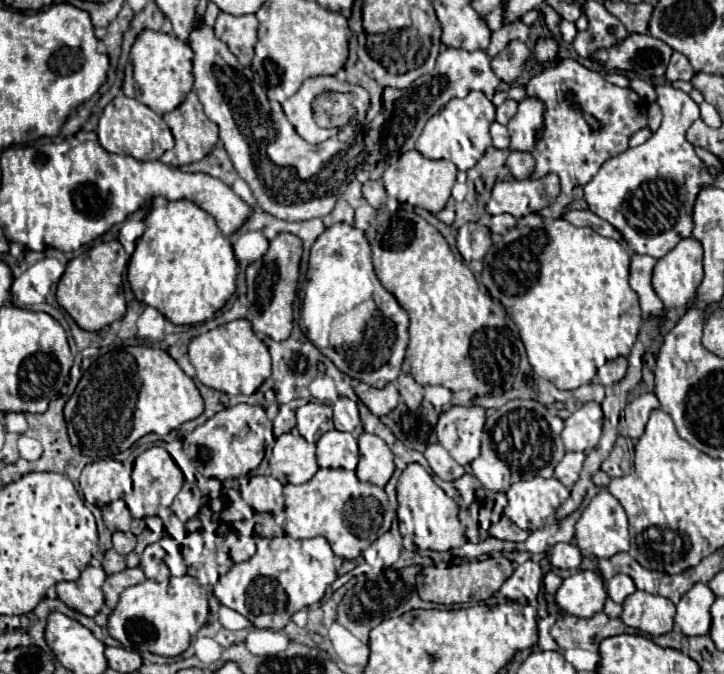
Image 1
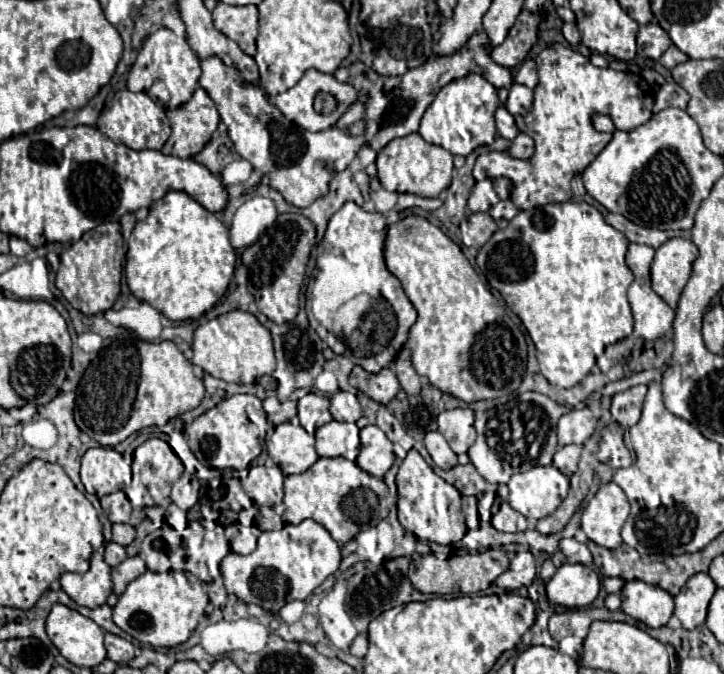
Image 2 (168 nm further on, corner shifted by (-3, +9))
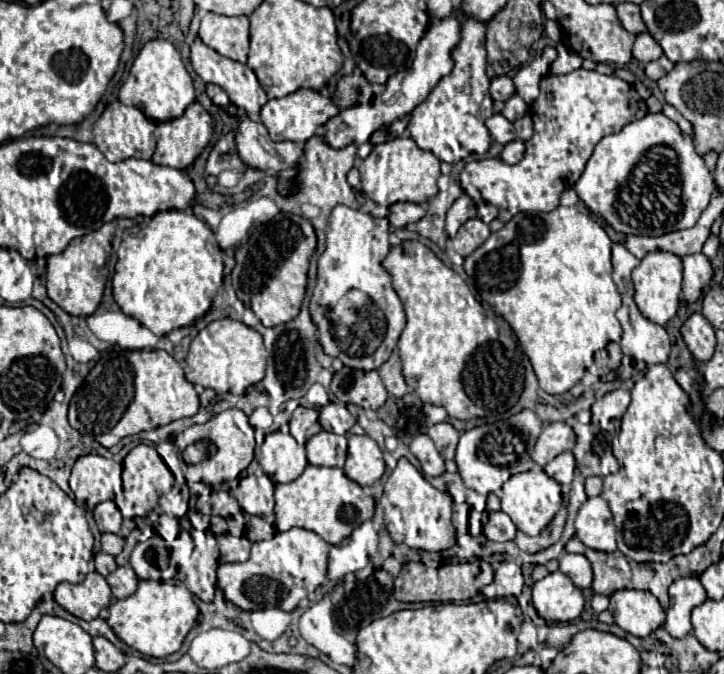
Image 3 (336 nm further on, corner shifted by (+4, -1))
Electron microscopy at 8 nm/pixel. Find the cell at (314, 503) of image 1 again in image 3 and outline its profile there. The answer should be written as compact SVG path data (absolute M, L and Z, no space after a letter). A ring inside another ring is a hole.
M309 464L297 480L289 484L277 484L274 497L275 528L279 532L299 526L319 534L327 544L341 544L359 524L371 520L375 512L375 500L367 496L357 482L347 478L341 468Z

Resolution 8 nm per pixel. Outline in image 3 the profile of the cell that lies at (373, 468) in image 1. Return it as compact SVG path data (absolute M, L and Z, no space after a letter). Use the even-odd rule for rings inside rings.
M349 434L347 440L349 440L349 454L343 468L345 474L359 486L371 486L385 472L381 448L369 436Z

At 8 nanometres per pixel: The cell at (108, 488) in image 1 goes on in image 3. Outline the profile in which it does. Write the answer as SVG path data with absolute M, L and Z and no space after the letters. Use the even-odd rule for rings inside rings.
M81 456L71 472L69 486L75 494L75 502L85 508L95 508L105 500L113 500L122 490L123 466L103 456Z

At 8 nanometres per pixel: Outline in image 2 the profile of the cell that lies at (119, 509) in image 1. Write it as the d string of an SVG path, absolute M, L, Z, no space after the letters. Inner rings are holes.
M124 492L108 494L108 496L100 498L100 504L102 504L111 523L129 523L132 506L130 506L130 500L126 498Z

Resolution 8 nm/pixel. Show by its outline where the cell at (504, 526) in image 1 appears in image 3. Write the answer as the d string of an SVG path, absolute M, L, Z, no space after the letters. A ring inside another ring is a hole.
M491 512L489 522L483 526L483 534L493 542L507 542L515 538L517 528L505 512Z

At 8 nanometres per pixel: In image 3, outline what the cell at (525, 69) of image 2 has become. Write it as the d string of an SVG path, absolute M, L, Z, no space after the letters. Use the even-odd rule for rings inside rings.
M547 46L541 56L537 56L531 64L523 66L515 74L515 78L513 78L515 90L527 104L531 104L537 98L537 94L539 94L539 80L549 72L549 66L555 60L555 56L557 56L557 50L553 46Z

